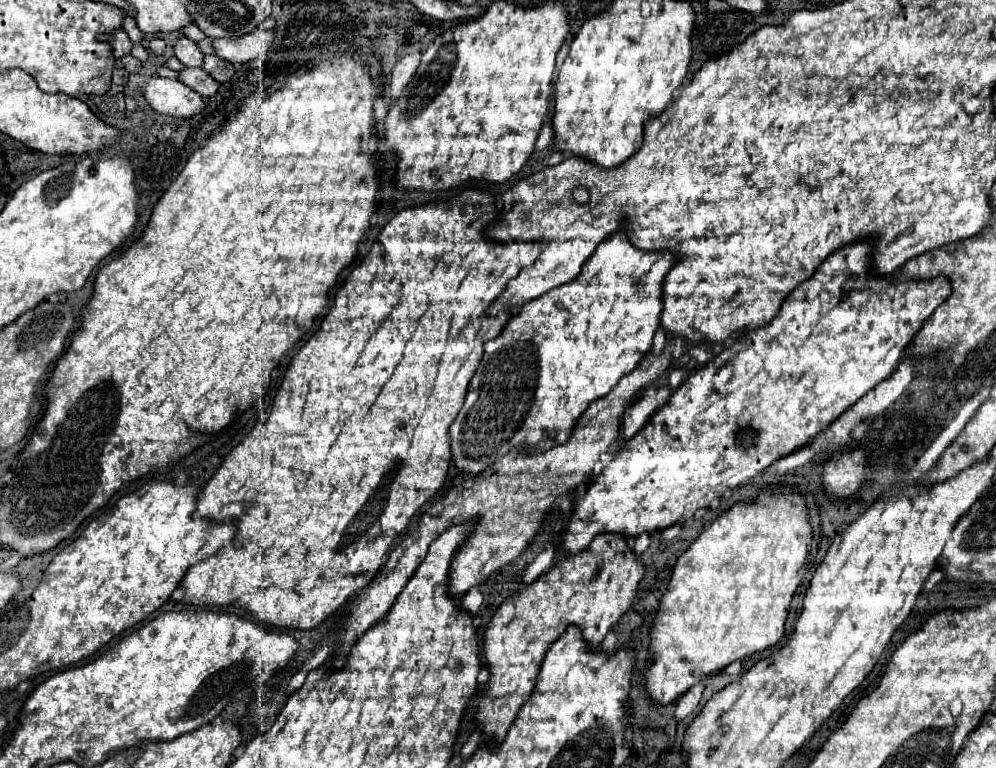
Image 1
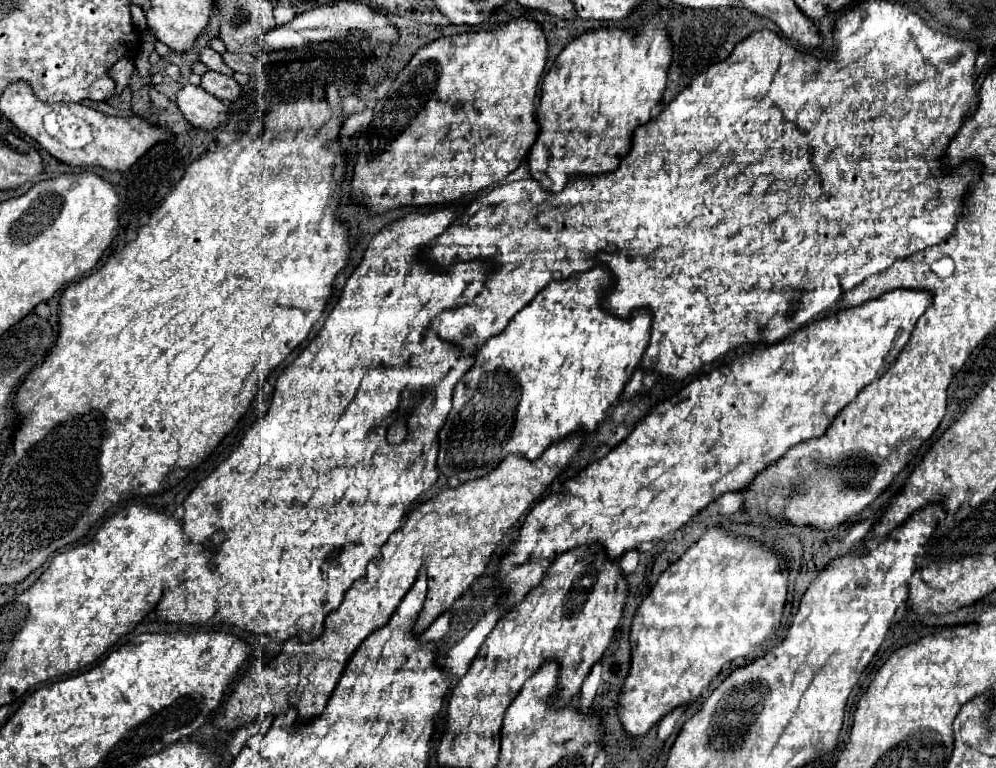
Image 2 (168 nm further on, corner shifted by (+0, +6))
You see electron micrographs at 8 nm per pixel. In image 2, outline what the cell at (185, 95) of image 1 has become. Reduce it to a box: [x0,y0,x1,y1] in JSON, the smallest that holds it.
[176,84,228,130]

